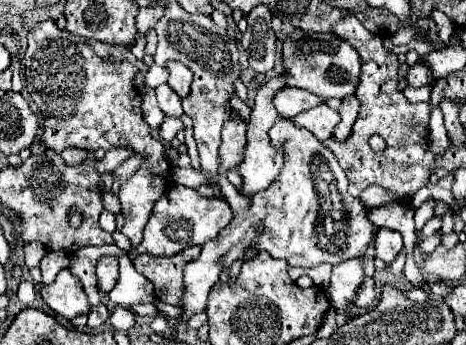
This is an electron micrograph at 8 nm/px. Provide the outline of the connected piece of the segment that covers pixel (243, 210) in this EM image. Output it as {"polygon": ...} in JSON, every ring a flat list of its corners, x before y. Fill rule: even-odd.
{"polygon":[[279,118,269,136,271,144,277,146,277,150,283,154,283,170,277,178,277,184,253,196,239,194,237,188,223,176,213,178,193,168,173,168,171,172,171,178,183,186,197,188,197,184,219,184,225,200,233,210,233,218,227,228,219,232,217,240,209,240,209,244,203,246,201,256,195,262,187,264,183,270,187,294,183,298,181,320,187,320,197,312,205,312,207,294,219,280,221,268,231,266,237,258,243,258,249,246,265,250,273,258,283,258,291,266,311,268,323,262,341,264,345,260,359,258,361,254,365,254,371,240,379,232,379,228,367,218,369,208,359,198,349,196,349,180,345,176,345,170,337,164,333,152,317,140,317,136,293,124,291,118],[257,224,265,228,263,234,255,232]]}

